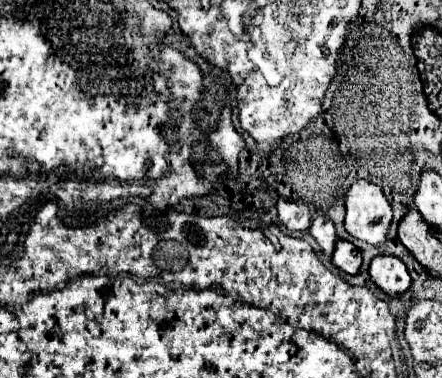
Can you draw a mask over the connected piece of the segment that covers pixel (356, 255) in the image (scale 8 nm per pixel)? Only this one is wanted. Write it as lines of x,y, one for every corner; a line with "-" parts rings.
338,239
336,241
336,247
334,247
334,253
332,253
332,263
344,271
344,273
358,273
360,269
360,263
362,263
362,255
360,251
354,247
354,243
350,241
344,241
344,239

